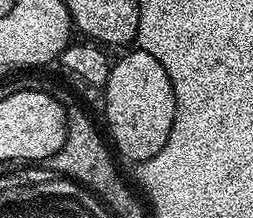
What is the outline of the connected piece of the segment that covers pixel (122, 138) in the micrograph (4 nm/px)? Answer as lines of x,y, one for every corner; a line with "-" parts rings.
139,50
126,53
113,63
102,95
104,116
108,119
106,132
121,157
124,155
133,162
149,160
162,150
162,146
166,146
166,138
170,138
170,130
174,126
176,99
170,78
158,58

